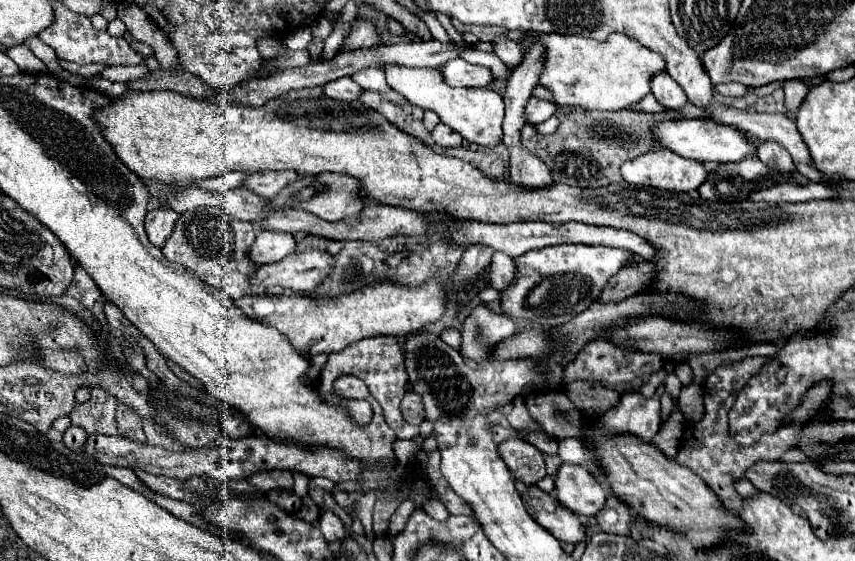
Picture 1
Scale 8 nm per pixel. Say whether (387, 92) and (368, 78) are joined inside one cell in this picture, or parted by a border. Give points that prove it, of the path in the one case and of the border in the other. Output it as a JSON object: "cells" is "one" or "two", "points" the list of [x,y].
{"cells":"one","points":[[379,82]]}

